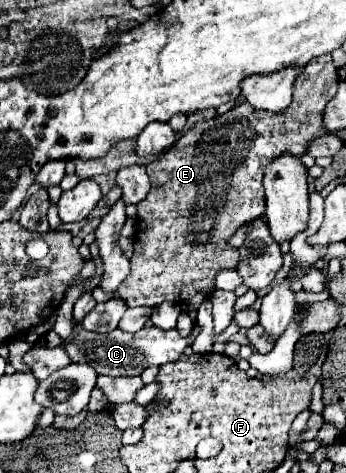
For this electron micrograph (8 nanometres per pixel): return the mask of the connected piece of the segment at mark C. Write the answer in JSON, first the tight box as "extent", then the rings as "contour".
{"extent":[62,326,188,376],"contour":[[[144,326],[138,332],[114,330],[110,334],[96,334],[84,328],[74,330],[74,340],[70,344],[62,342],[72,362],[90,364],[98,374],[104,376],[140,376],[148,366],[162,366],[166,362],[176,362],[188,346],[188,338],[180,338],[178,330],[162,330],[156,326]]]}

